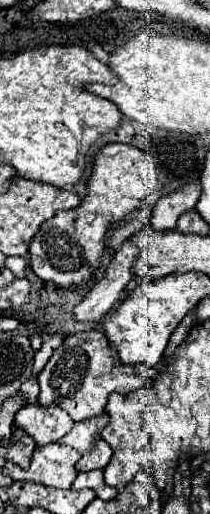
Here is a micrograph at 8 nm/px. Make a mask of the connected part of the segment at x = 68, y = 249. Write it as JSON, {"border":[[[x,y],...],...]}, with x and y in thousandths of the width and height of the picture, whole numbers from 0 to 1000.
{"border":[[[519,278],[471,290],[443,309],[443,333],[414,352],[414,379],[376,403],[290,411],[214,430],[138,477],[138,512],[167,535],[205,547],[252,547],[281,558],[405,554],[471,523],[490,488],[490,465],[538,434],[538,411],[557,411],[557,434],[652,407],[700,375],[748,364],[748,329],[710,302],[662,286],[605,278]]]}

